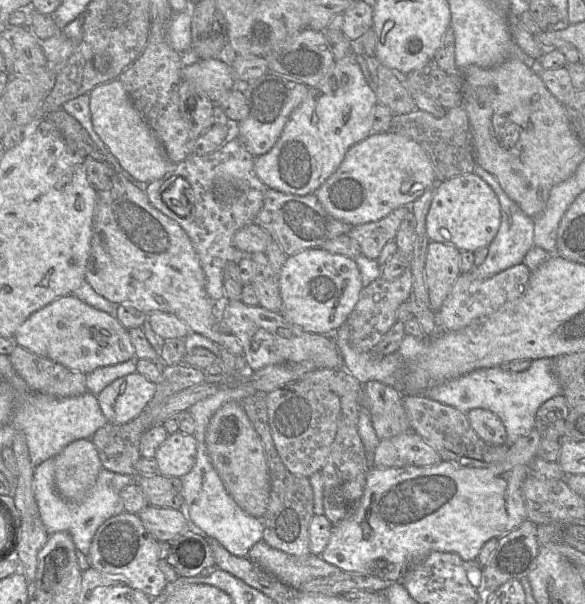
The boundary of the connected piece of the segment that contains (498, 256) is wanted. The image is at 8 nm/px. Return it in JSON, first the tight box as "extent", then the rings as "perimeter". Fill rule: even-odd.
{"extent":[470,164,534,279],"perimeter":[[[478,164],[475,166],[473,173],[492,188],[499,199],[501,207],[501,224],[495,238],[488,246],[487,257],[480,266],[474,267],[470,271],[471,275],[476,279],[487,279],[512,266],[523,263],[526,254],[534,246],[534,218],[527,216],[520,207],[509,198],[492,174]]]}

